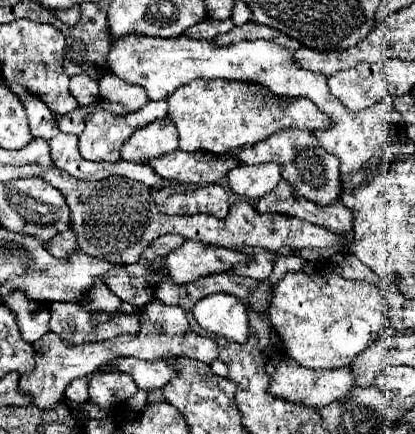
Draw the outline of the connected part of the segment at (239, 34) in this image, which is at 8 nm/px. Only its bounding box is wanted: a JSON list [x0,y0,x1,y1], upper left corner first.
[215,22,301,50]

